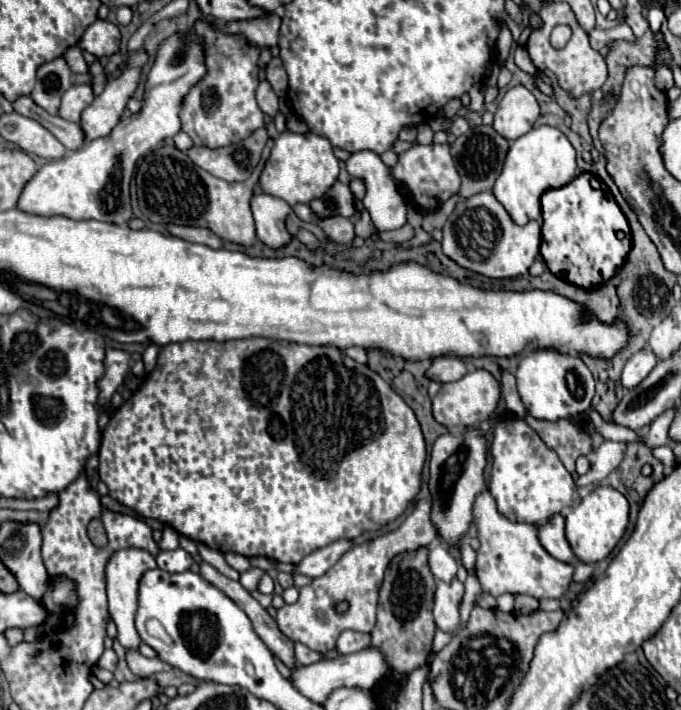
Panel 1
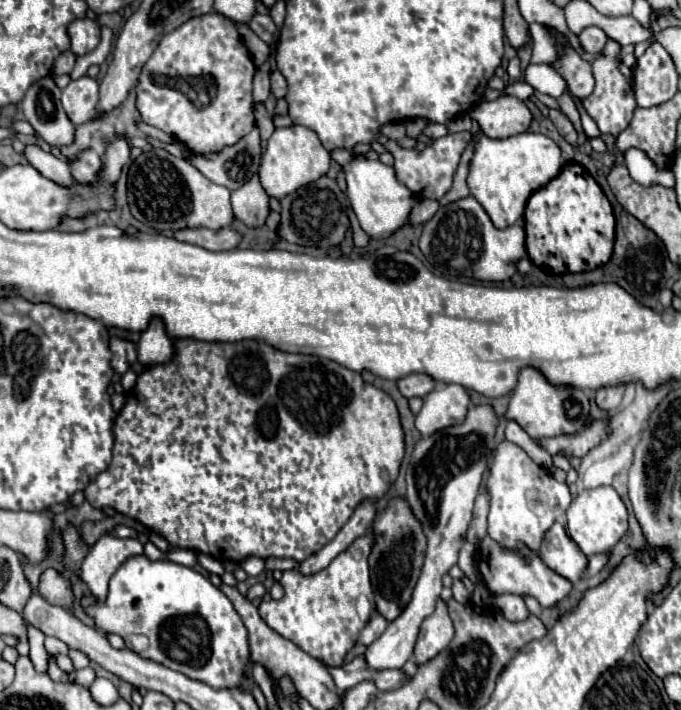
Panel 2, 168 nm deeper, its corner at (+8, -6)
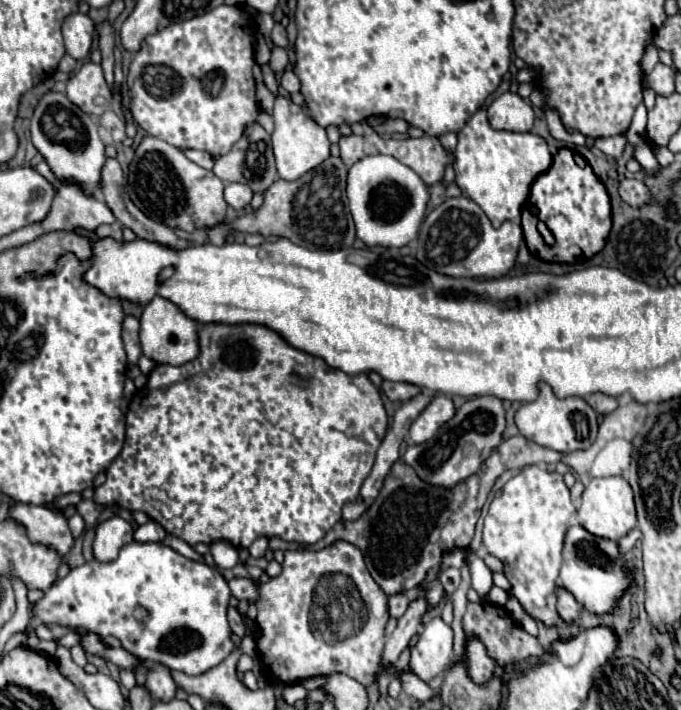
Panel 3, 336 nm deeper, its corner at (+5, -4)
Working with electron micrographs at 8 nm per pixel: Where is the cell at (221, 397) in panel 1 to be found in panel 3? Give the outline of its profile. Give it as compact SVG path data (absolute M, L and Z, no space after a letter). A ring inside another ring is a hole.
M203 323L199 327L201 353L197 359L173 367L157 365L147 379L145 391L137 391L127 411L127 435L119 457L107 469L107 481L95 489L95 503L109 505L117 503L131 511L143 511L153 521L165 527L167 533L177 535L189 545L213 543L217 539L231 541L235 547L249 547L257 537L283 537L285 541L297 541L313 545L325 537L325 533L341 521L341 507L347 501L357 501L361 483L371 473L375 453L387 431L387 413L379 395L379 389L369 381L365 373L347 375L345 371L329 367L321 357L303 353L291 347L277 331L265 325L225 325L225 323Z

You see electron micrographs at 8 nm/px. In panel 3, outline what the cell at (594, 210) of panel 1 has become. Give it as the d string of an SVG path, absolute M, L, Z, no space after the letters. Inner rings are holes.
M567 147L559 149L553 155L551 167L535 177L535 181L531 183L527 203L539 207L539 217L533 217L527 205L523 207L521 213L525 243L535 257L543 261L577 263L591 259L595 253L603 249L603 241L607 241L607 233L611 231L611 203L607 197L607 189L597 179L589 163L583 161L583 165L579 165L575 161L575 153L571 149ZM537 219L541 219L553 233L555 237L553 245L545 245L541 233L537 231Z

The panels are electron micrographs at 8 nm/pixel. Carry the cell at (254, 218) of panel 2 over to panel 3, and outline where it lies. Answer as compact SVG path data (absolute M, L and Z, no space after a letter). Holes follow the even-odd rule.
M225 183L223 195L225 195L225 201L227 201L231 207L243 209L243 207L249 205L249 201L251 201L251 197L253 197L253 191L251 191L247 185L243 185L243 183Z

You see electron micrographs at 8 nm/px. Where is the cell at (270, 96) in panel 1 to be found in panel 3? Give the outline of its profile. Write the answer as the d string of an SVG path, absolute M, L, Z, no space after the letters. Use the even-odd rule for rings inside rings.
M273 47L269 65L271 65L271 69L273 69L273 71L285 71L285 69L287 69L287 65L289 65L287 49L283 49L283 47Z

